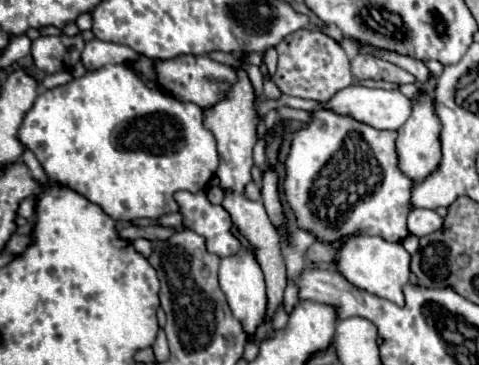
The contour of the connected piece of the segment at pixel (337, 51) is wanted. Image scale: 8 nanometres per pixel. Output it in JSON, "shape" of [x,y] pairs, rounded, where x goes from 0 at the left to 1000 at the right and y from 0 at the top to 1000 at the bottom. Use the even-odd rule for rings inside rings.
{"shape":[[[628,77],[608,88],[578,121],[578,148],[582,170],[566,219],[599,263],[683,279],[708,247],[733,236],[733,175],[720,132],[662,77]]]}

